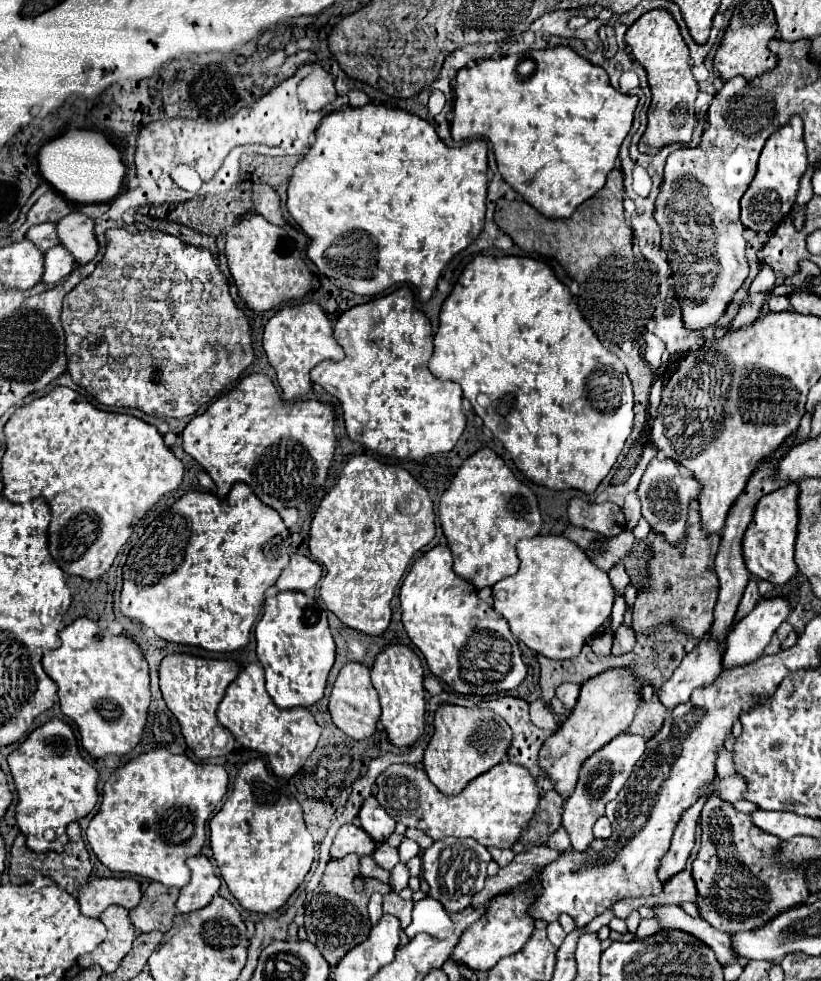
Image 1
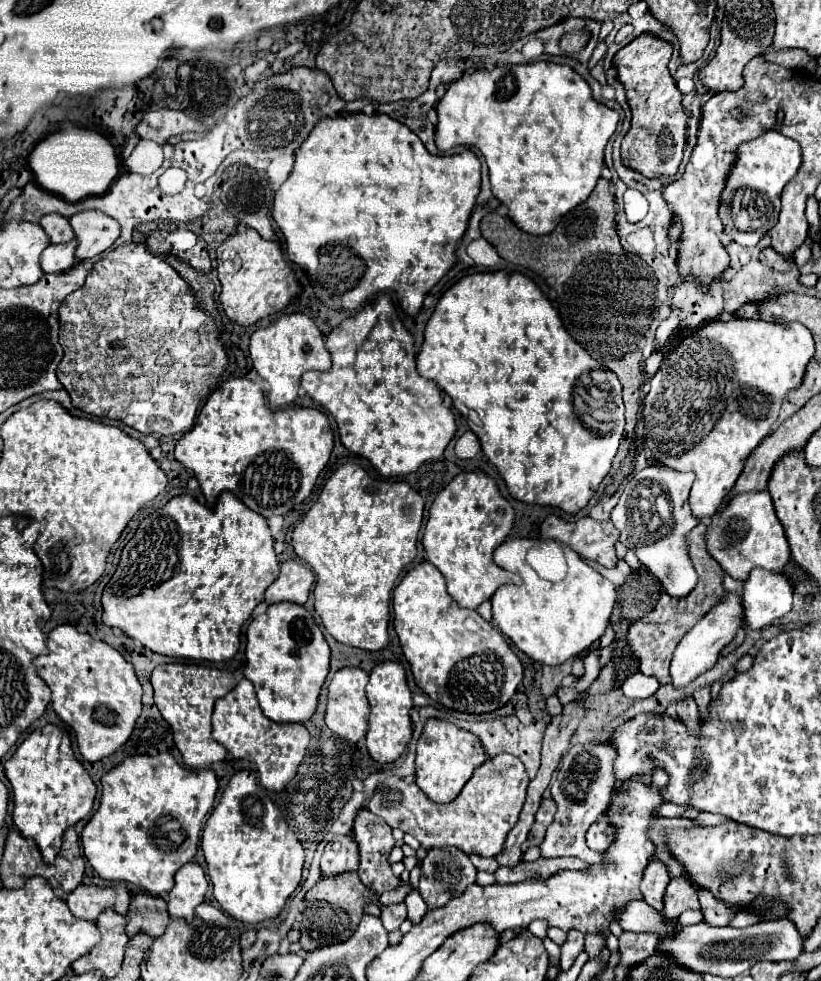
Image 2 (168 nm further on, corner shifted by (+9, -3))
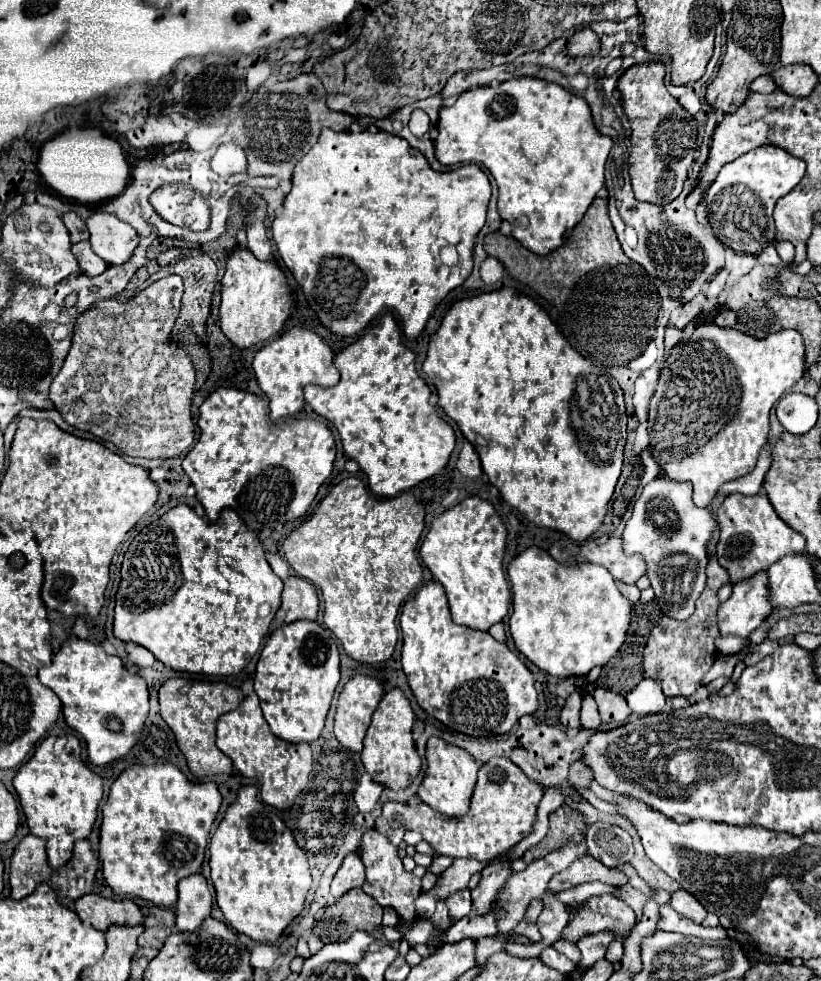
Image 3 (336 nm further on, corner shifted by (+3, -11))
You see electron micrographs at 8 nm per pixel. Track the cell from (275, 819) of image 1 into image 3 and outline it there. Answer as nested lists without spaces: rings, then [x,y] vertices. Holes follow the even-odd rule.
[[[244,786],[238,790],[236,802],[232,802],[216,828],[212,840],[210,840],[210,876],[216,888],[216,902],[232,930],[238,934],[244,934],[256,942],[276,942],[284,928],[302,912],[306,892],[312,884],[308,860],[304,852],[298,848],[292,832],[288,826],[272,814],[270,806],[262,804],[258,800],[258,788],[256,786]]]

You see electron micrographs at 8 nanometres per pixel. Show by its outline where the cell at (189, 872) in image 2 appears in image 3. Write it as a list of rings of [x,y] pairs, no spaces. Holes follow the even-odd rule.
[[[192,874],[178,884],[176,928],[180,932],[194,932],[206,916],[210,916],[212,894],[202,874]]]

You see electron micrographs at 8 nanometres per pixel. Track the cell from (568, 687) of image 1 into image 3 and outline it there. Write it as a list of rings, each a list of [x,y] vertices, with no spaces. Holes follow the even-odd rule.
[[[590,694],[584,696],[584,700],[582,700],[580,722],[582,722],[582,728],[586,728],[586,730],[596,730],[596,728],[600,728],[600,724],[602,724],[602,720],[600,720],[600,716],[598,716],[596,702],[594,702],[594,698],[592,698]]]

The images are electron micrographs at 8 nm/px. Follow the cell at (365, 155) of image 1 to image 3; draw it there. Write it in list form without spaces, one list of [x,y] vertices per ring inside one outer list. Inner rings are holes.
[[[324,128],[318,142],[302,156],[302,160],[296,164],[294,174],[292,174],[292,190],[284,200],[282,214],[274,218],[272,224],[272,234],[274,242],[278,246],[278,254],[296,278],[296,282],[302,286],[302,292],[310,304],[310,308],[316,312],[318,320],[338,338],[350,338],[360,334],[368,324],[372,324],[384,310],[394,312],[400,322],[404,324],[404,334],[408,340],[414,340],[426,326],[430,314],[434,308],[446,298],[450,290],[460,286],[472,272],[472,250],[474,250],[474,240],[480,228],[486,222],[486,208],[490,200],[490,182],[488,176],[480,170],[476,164],[466,164],[460,166],[452,172],[434,172],[424,158],[422,152],[414,150],[404,138],[386,134],[386,132],[336,132],[330,128]]]

